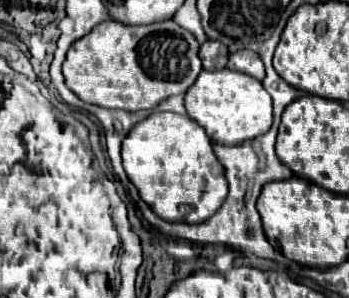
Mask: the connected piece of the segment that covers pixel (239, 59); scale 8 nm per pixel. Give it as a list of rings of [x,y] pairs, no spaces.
[[[243,49],[243,51],[237,51],[237,53],[229,55],[227,69],[247,73],[247,75],[259,79],[259,81],[265,77],[265,67],[263,67],[259,55],[253,53],[253,51],[249,51],[249,49]]]

